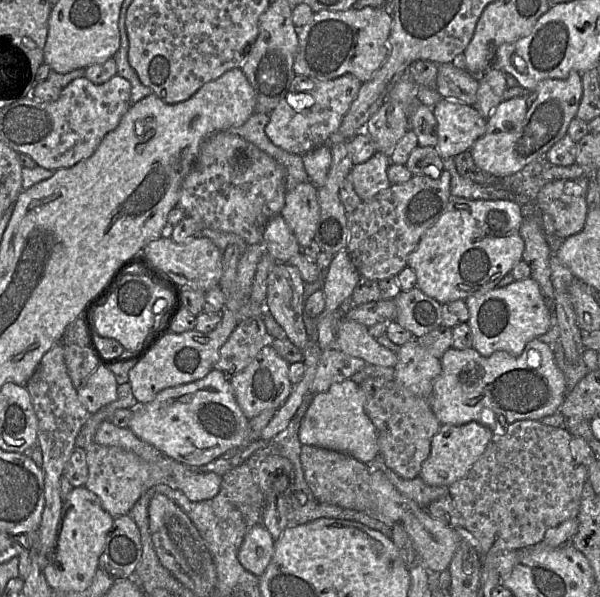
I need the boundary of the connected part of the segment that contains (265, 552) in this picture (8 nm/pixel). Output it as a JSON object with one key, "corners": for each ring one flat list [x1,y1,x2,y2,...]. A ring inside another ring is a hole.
{"corners":[[262,522,254,525,245,535,238,551,241,565,260,577,274,554,274,539]]}

